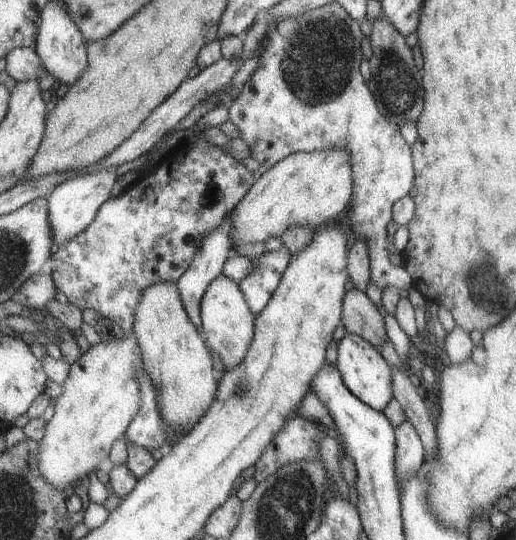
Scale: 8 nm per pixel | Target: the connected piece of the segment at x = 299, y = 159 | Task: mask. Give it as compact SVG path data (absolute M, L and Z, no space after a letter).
M323 149L323 151L313 151L313 153L291 153L289 157L281 159L273 169L265 171L261 179L255 183L251 193L237 205L235 217L233 217L233 245L235 243L251 243L251 241L265 241L271 235L281 235L287 227L291 225L307 225L307 227L317 227L325 221L333 221L337 213L345 209L345 205L351 203L353 197L353 167L349 159L347 149Z

